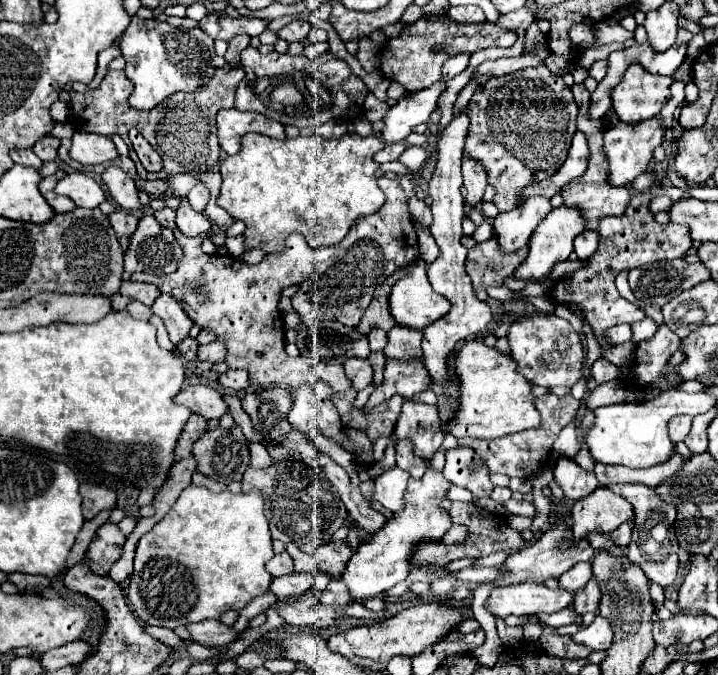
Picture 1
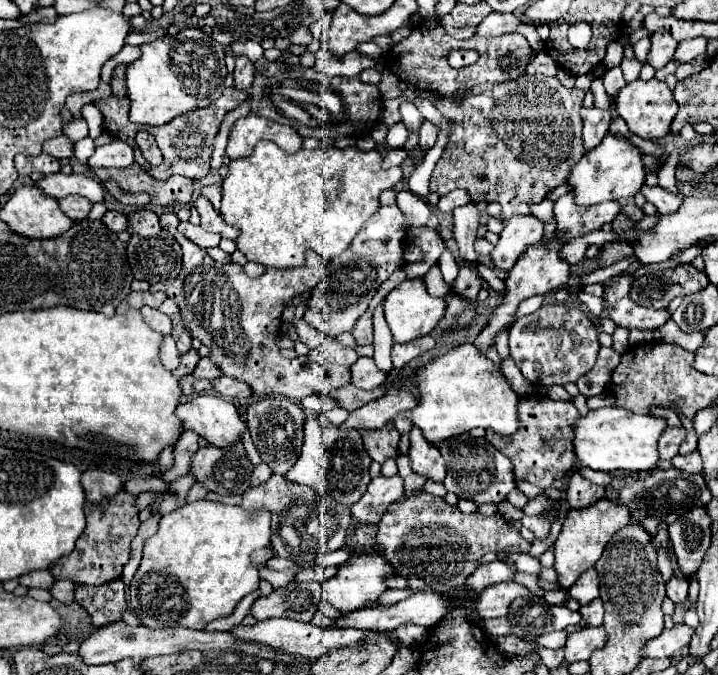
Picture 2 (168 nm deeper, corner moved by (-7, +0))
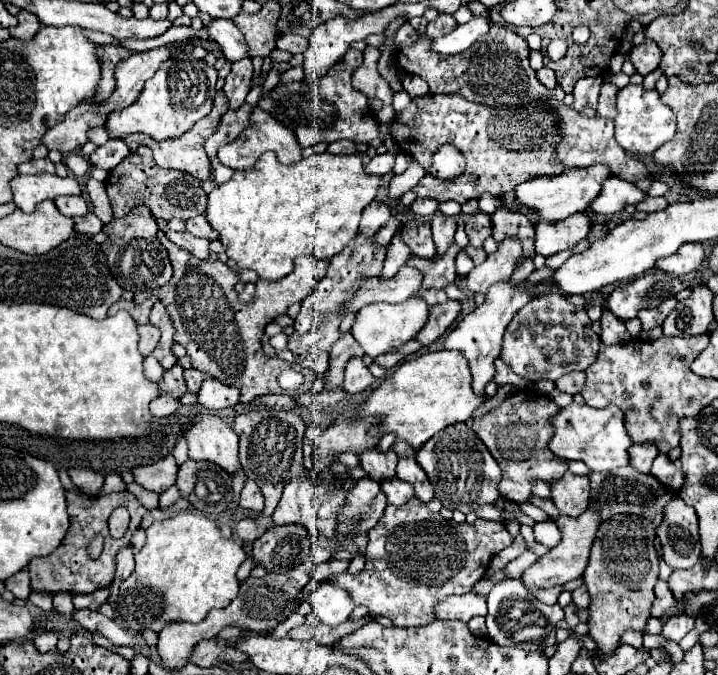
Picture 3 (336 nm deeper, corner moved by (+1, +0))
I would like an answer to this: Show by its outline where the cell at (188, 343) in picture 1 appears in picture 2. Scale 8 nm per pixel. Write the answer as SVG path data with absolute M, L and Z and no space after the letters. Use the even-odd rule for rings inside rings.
M190 349L188 353L184 353L182 357L180 357L180 367L174 371L178 377L182 377L182 375L188 375L188 373L192 373L194 369L196 369L196 363L200 361L200 355L198 355L198 351L196 349Z

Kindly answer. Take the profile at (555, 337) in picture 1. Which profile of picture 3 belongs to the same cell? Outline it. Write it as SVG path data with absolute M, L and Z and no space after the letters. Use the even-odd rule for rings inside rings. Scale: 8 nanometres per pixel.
M546 293L530 299L510 321L504 343L502 361L512 367L514 373L530 381L556 381L566 373L588 369L598 357L600 337L592 331L592 321L584 307L576 307L560 293Z

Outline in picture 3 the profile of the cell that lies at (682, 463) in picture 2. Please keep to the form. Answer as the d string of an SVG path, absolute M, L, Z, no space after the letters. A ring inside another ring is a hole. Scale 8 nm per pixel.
M660 453L650 469L652 477L656 477L660 483L664 483L664 487L668 487L668 491L680 491L682 483L684 483L684 473L682 473L682 464L680 461L670 461L664 453Z

